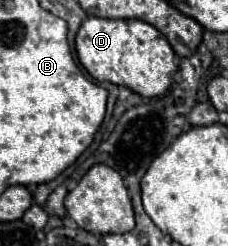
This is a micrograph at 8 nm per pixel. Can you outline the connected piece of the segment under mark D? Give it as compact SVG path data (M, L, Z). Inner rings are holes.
M88 17L76 33L76 53L82 67L96 81L110 81L114 85L130 87L144 97L162 95L176 73L174 51L166 37L140 19L100 19Z

